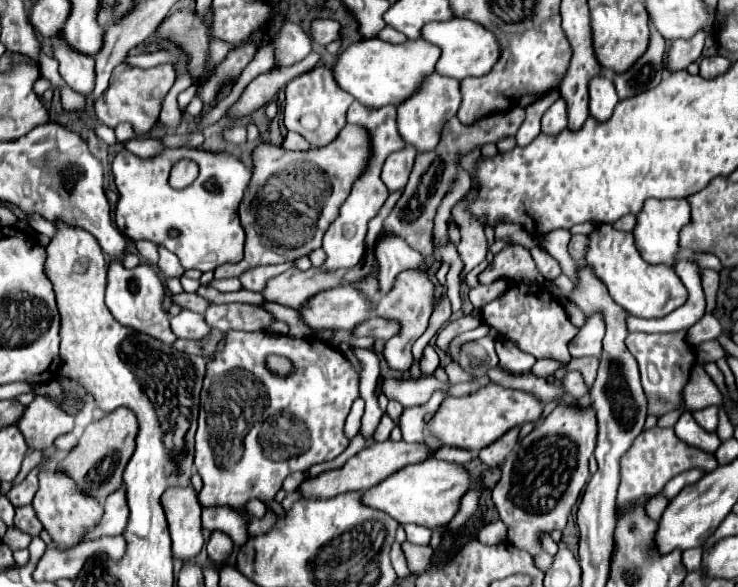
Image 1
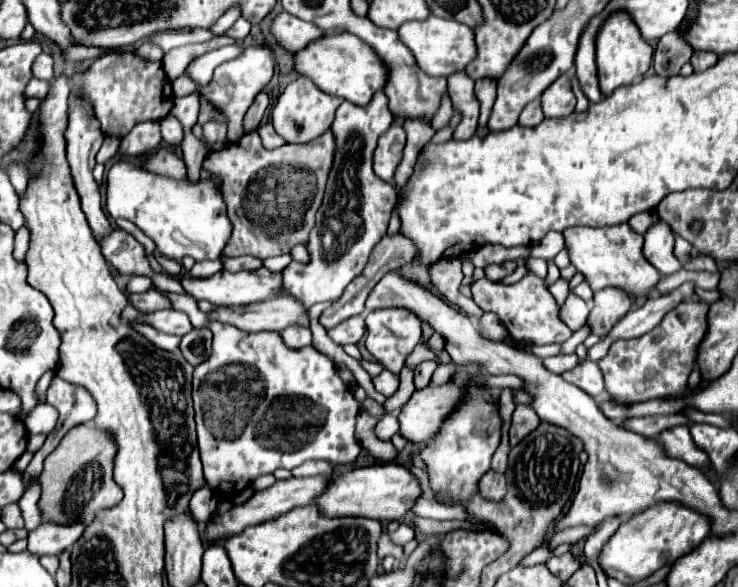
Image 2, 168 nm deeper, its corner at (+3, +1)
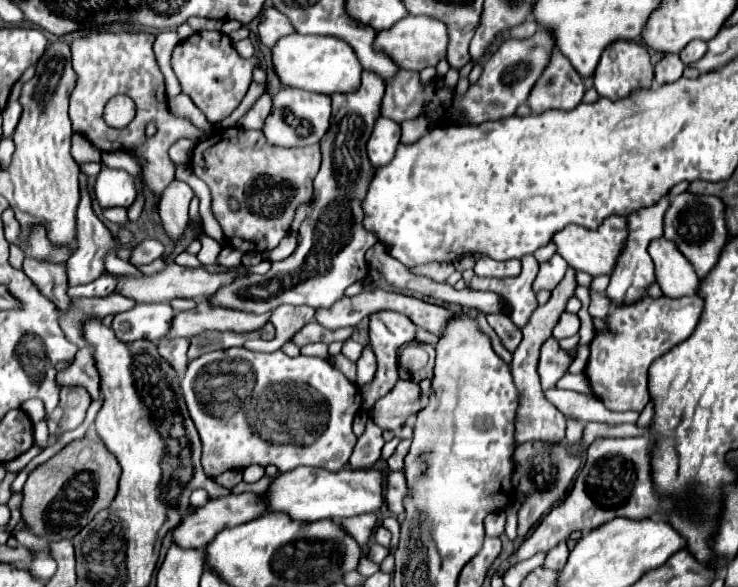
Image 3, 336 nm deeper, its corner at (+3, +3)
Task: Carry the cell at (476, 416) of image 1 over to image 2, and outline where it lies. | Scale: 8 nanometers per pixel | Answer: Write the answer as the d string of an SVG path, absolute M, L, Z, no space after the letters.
M450 382L414 390L398 416L400 434L418 446L426 444L438 432L438 426L444 422L446 414L454 410L460 398L462 390Z

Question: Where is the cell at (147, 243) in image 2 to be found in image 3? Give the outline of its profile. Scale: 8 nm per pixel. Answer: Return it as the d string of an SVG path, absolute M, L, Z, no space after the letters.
M108 208L108 210L104 210L104 216L106 216L110 222L118 222L118 224L128 222L126 208Z

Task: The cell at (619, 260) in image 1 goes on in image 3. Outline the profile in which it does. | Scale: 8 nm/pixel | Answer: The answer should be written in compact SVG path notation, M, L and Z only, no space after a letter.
M610 216L610 220L604 220L596 230L582 228L578 224L570 224L554 234L552 242L556 244L556 252L576 270L588 272L590 276L610 276L616 268L618 256L626 248L628 240L628 220L624 216Z

